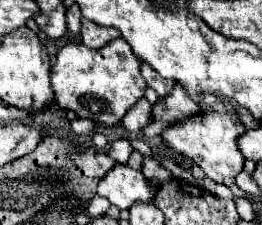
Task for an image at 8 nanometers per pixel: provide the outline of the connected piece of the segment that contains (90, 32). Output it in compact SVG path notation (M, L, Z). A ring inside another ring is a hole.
M86 18L82 20L80 34L82 34L82 44L86 44L88 48L100 48L120 36L120 34L116 34L116 30L100 30L100 26L96 26L94 22L88 22Z

